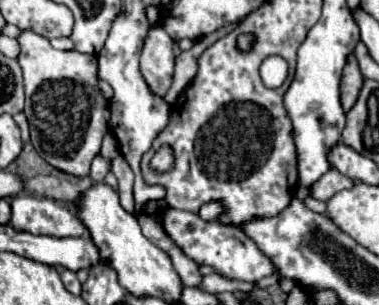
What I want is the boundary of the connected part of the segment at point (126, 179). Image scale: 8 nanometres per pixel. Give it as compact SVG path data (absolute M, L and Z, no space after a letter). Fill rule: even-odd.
M117 156L111 162L111 168L119 180L119 198L121 198L121 206L127 212L133 212L133 172L127 164L127 160L123 156Z

